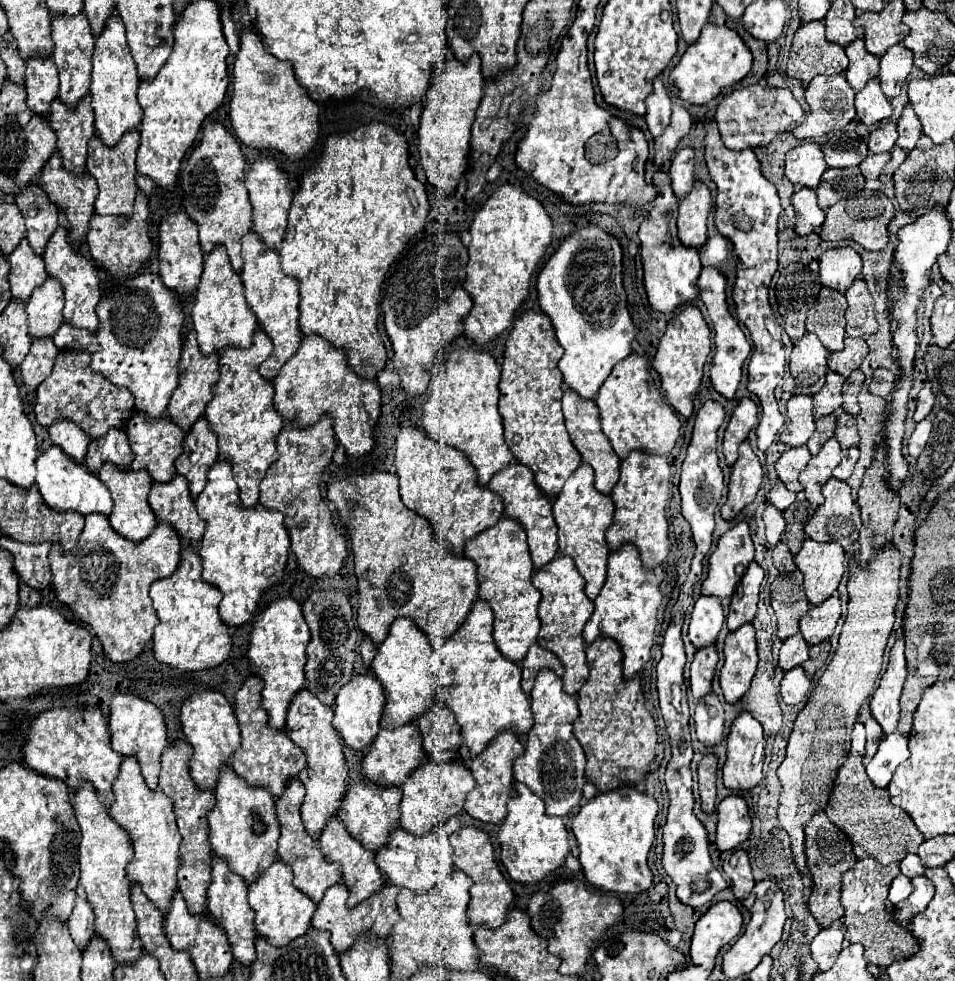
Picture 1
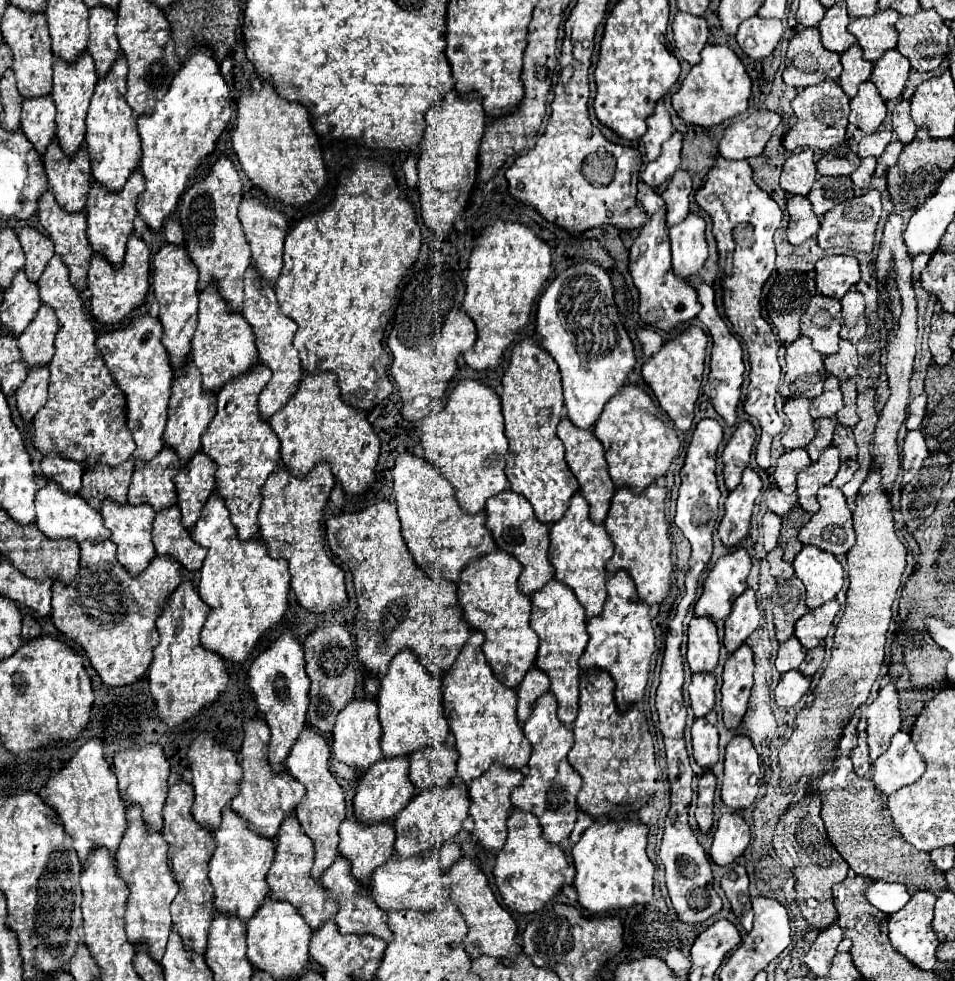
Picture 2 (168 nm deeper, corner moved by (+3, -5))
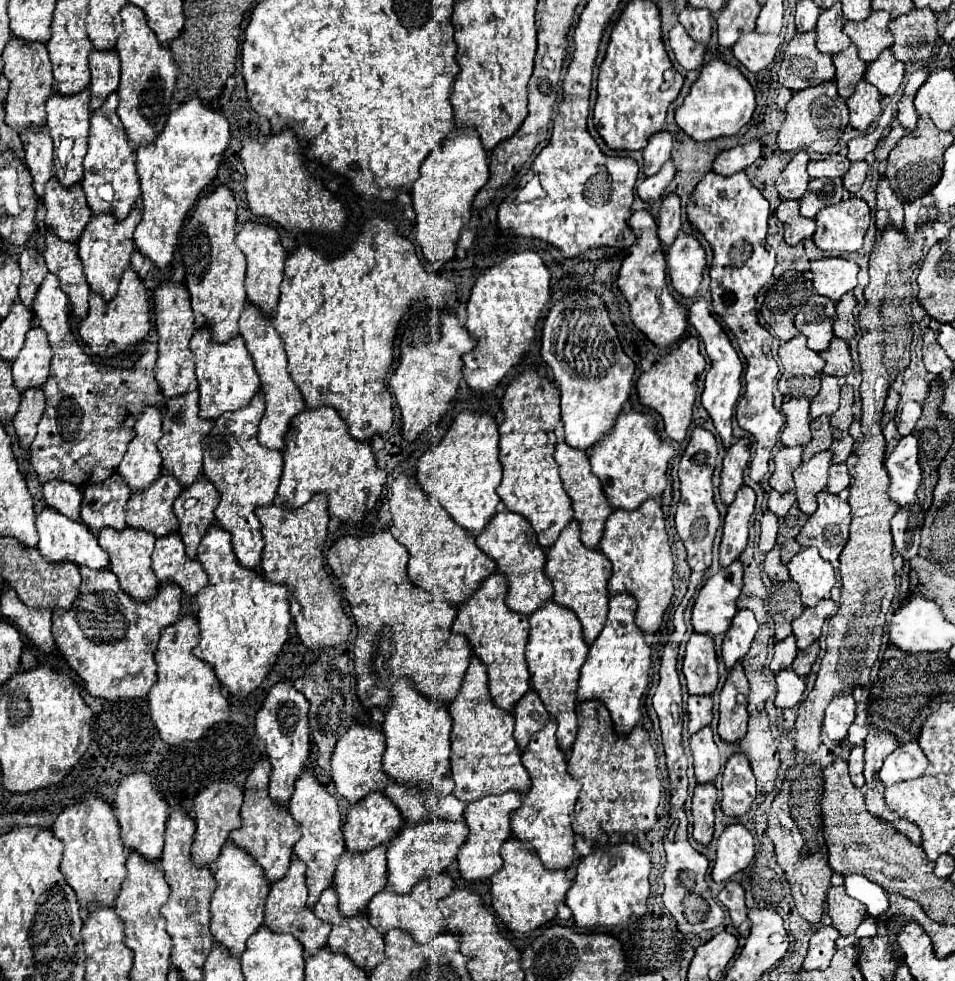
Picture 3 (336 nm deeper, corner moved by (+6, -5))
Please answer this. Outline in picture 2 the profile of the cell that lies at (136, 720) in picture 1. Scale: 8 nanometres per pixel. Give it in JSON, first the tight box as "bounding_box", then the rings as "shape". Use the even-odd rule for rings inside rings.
{"bounding_box":[114,744,170,832],"shape":[[[148,744],[134,750],[122,750],[114,758],[114,774],[118,776],[118,790],[126,806],[140,806],[142,820],[146,822],[148,832],[162,832],[162,808],[168,794],[168,774],[170,764],[164,758],[164,752],[158,744]]]}

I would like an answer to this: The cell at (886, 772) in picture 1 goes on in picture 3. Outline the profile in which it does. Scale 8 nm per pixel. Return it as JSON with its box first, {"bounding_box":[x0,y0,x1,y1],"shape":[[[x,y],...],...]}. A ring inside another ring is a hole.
{"bounding_box":[879,740,927,786],"shape":[[[911,740],[907,744],[901,744],[895,752],[891,752],[885,758],[879,770],[879,778],[883,786],[891,786],[895,782],[915,780],[921,774],[925,774],[925,770],[927,770],[927,756],[919,748],[919,744]]]}

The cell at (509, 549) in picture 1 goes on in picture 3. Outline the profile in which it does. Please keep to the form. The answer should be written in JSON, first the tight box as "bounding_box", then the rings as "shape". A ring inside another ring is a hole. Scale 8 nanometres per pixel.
{"bounding_box":[451,572,531,710],"shape":[[[493,572],[479,584],[479,588],[471,594],[471,598],[457,608],[457,618],[451,630],[457,634],[465,634],[475,656],[481,658],[481,662],[487,666],[489,692],[493,702],[499,708],[511,710],[515,702],[531,688],[529,668],[525,660],[529,622],[527,616],[513,612],[505,604],[505,596],[507,596],[507,578],[503,578],[501,572]]]}

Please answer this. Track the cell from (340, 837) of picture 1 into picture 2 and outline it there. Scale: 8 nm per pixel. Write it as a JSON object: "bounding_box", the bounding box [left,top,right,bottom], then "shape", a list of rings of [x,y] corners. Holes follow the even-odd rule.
{"bounding_box":[322,856,392,944],"shape":[[[338,856],[336,862],[322,874],[322,886],[326,888],[326,892],[330,892],[332,898],[336,898],[340,910],[334,918],[340,934],[372,934],[376,938],[382,938],[390,944],[392,940],[392,932],[388,928],[388,914],[384,910],[380,910],[370,894],[370,890],[366,886],[362,886],[352,874],[350,874],[350,864],[344,856]]]}

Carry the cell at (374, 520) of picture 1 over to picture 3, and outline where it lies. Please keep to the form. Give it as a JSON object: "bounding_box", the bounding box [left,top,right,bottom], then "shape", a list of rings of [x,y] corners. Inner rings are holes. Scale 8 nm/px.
{"bounding_box":[327,528,471,710],"shape":[[[381,528],[381,530],[373,532],[371,536],[349,536],[349,534],[345,534],[345,536],[341,536],[339,540],[335,540],[335,544],[333,544],[333,546],[329,548],[329,552],[327,552],[327,564],[331,566],[333,574],[335,574],[335,576],[341,580],[341,584],[343,584],[343,596],[347,598],[347,602],[349,602],[349,606],[351,606],[351,612],[353,612],[353,618],[355,618],[355,624],[357,624],[357,640],[355,640],[355,644],[353,644],[355,674],[357,674],[357,696],[359,696],[361,704],[363,704],[367,710],[369,710],[369,708],[375,708],[375,706],[385,708],[387,702],[389,702],[391,686],[393,686],[401,676],[411,678],[413,684],[415,684],[415,688],[417,688],[421,694],[433,698],[435,702],[449,704],[449,702],[457,696],[457,690],[459,690],[459,686],[461,686],[461,678],[463,678],[463,674],[465,674],[465,670],[467,670],[467,666],[469,666],[471,646],[469,646],[467,638],[465,638],[463,634],[455,634],[455,632],[451,632],[451,624],[453,624],[453,620],[455,620],[457,606],[451,604],[451,602],[447,602],[447,600],[443,598],[441,590],[437,590],[437,594],[435,594],[435,592],[427,592],[427,590],[419,588],[419,586],[411,584],[411,580],[409,580],[409,576],[407,576],[407,562],[409,562],[407,550],[395,540],[391,528]]]}

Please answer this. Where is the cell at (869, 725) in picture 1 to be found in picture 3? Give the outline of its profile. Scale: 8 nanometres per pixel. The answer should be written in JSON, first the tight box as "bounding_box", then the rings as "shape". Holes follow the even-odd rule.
{"bounding_box":[849,746,865,786],"shape":[[[853,746],[851,748],[851,756],[849,756],[849,776],[851,776],[851,782],[855,786],[863,786],[865,784],[865,778],[863,778],[863,746]]]}

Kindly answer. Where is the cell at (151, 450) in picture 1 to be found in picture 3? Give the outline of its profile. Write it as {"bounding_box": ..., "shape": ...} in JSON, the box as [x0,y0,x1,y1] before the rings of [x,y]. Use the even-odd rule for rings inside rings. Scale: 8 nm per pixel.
{"bounding_box":[127,474,181,536],"shape":[[[159,474],[149,488],[133,492],[127,502],[127,526],[143,528],[155,536],[177,530],[173,500],[181,492],[181,484],[171,474]]]}

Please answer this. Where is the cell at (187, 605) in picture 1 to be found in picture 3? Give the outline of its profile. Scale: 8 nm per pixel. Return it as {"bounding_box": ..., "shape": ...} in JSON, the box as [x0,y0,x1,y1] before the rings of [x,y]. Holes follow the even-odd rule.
{"bounding_box":[147,614,229,744],"shape":[[[183,614],[183,616],[179,616],[179,620],[175,624],[161,630],[161,642],[155,652],[159,676],[157,676],[157,682],[153,684],[153,688],[149,690],[147,700],[149,700],[149,714],[155,722],[161,738],[167,744],[181,744],[185,740],[199,740],[213,724],[227,720],[227,716],[229,716],[229,702],[223,696],[223,688],[215,676],[215,670],[207,662],[199,660],[193,654],[193,648],[197,646],[197,638],[199,638],[199,626],[197,626],[197,618],[193,614]]]}

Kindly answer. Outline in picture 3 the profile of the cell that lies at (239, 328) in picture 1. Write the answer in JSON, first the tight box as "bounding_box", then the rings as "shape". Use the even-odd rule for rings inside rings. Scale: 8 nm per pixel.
{"bounding_box":[191,326,259,418],"shape":[[[207,326],[197,328],[191,338],[191,352],[199,382],[199,416],[201,418],[219,418],[227,410],[239,410],[247,406],[253,394],[259,390],[259,376],[253,366],[253,358],[245,346],[243,336],[235,336],[229,342],[215,342],[213,332]]]}

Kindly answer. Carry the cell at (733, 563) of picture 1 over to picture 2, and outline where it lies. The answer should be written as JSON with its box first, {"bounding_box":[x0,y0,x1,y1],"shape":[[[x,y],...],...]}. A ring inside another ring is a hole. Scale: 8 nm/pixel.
{"bounding_box":[694,548,750,622],"shape":[[[736,548],[736,552],[722,556],[704,582],[702,596],[694,608],[696,616],[706,616],[714,622],[726,620],[734,600],[746,590],[750,566],[750,556],[744,548]]]}

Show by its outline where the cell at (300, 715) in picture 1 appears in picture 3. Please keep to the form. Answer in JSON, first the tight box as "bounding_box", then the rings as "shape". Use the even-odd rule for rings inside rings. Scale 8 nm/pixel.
{"bounding_box":[289,768,345,908],"shape":[[[305,768],[301,776],[295,782],[293,796],[289,800],[289,812],[297,822],[301,824],[301,840],[295,842],[293,854],[301,858],[307,864],[307,888],[309,888],[309,900],[307,906],[313,908],[319,900],[319,894],[327,888],[327,884],[333,882],[335,876],[335,862],[345,852],[345,840],[341,832],[341,812],[337,800],[327,792],[325,784],[321,784],[311,768]]]}

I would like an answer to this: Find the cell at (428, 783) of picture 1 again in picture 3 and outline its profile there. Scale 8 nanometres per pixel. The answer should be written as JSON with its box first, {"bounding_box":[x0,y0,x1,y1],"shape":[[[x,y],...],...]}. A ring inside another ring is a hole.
{"bounding_box":[387,820,467,892],"shape":[[[423,820],[419,824],[407,824],[387,848],[387,878],[395,892],[409,892],[415,882],[423,876],[437,876],[441,874],[455,858],[461,844],[467,838],[467,824],[465,822],[451,822],[451,820]]]}

